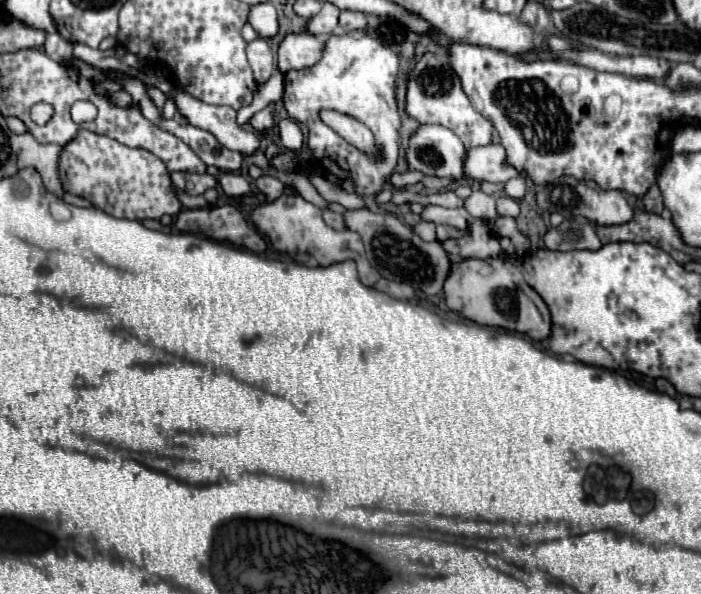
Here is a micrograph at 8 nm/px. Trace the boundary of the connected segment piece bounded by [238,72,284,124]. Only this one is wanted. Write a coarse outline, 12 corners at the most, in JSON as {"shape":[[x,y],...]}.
{"shape":[[280,72],[258,86],[252,102],[238,110],[238,122],[248,118],[284,92],[284,76]]}

